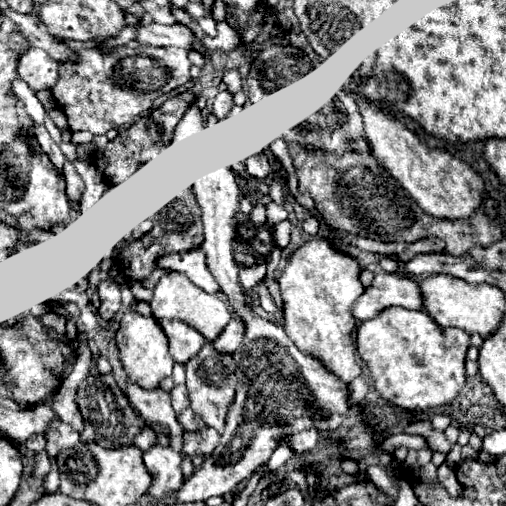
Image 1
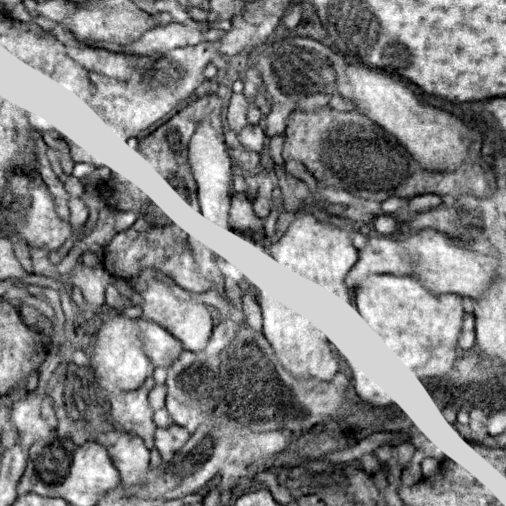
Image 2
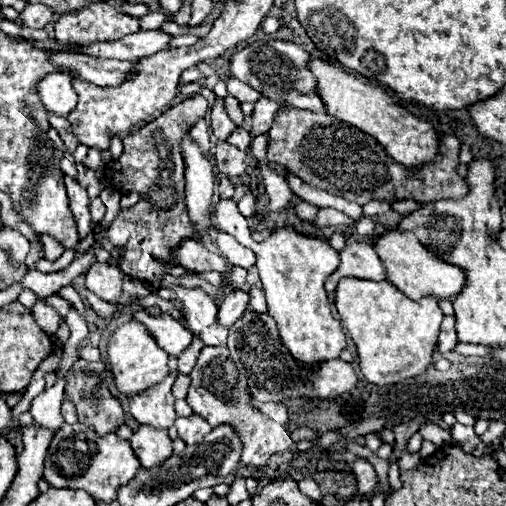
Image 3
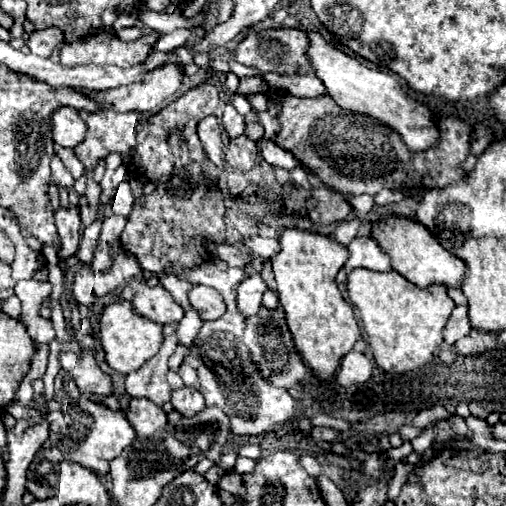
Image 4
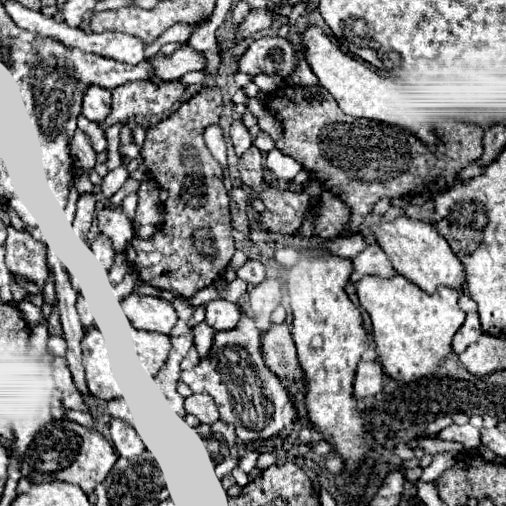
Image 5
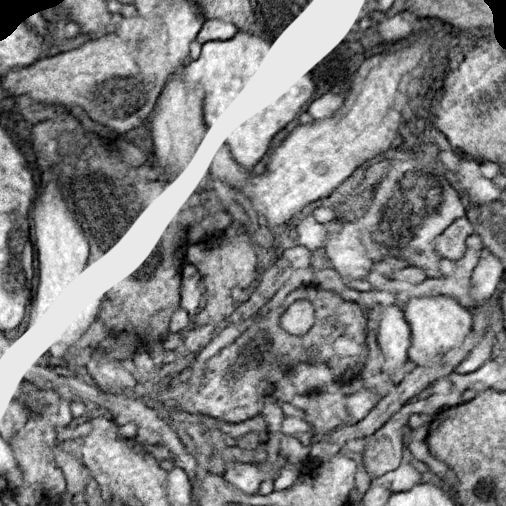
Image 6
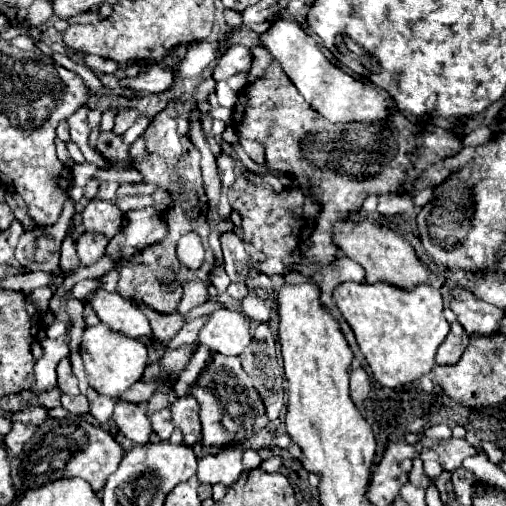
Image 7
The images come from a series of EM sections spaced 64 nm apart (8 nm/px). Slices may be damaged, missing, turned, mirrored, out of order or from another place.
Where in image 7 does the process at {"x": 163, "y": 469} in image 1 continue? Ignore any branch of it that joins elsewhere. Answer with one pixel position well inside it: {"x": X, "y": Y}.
{"x": 132, "y": 419}

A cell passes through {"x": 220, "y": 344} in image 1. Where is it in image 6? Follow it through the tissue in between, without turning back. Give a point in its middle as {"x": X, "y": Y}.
{"x": 308, "y": 231}

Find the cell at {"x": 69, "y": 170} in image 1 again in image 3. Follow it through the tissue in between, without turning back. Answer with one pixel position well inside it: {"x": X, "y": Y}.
{"x": 98, "y": 207}

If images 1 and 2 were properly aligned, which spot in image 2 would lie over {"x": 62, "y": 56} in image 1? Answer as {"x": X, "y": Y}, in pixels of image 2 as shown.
{"x": 88, "y": 63}

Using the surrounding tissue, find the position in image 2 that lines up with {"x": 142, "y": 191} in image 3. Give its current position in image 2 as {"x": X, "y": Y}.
{"x": 143, "y": 208}

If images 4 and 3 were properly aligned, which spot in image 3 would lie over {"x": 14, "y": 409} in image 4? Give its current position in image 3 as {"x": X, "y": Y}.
{"x": 27, "y": 400}

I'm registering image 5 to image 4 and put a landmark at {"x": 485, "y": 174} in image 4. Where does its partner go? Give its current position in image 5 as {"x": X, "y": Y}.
{"x": 501, "y": 179}

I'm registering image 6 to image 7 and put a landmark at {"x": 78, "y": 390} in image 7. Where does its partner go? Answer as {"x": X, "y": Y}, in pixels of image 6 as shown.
{"x": 482, "y": 344}

